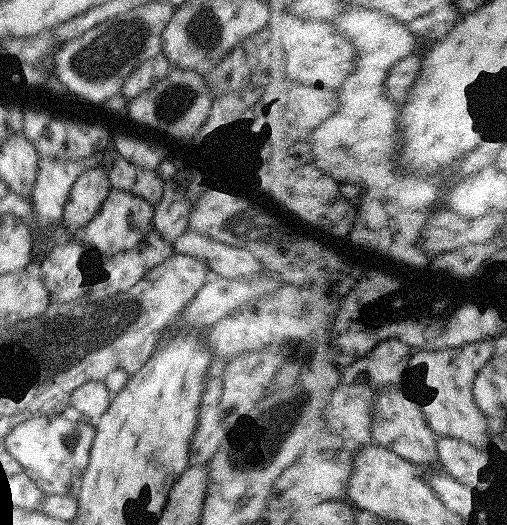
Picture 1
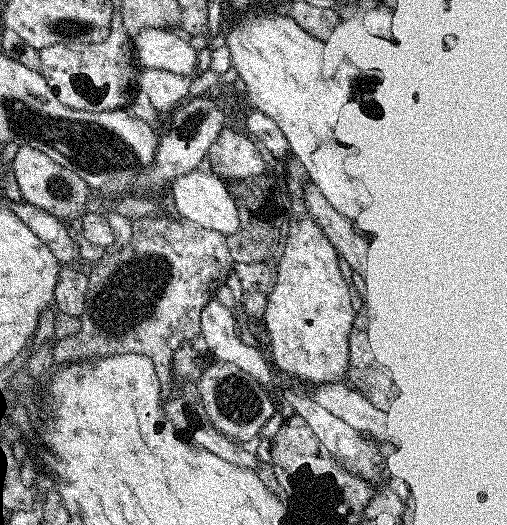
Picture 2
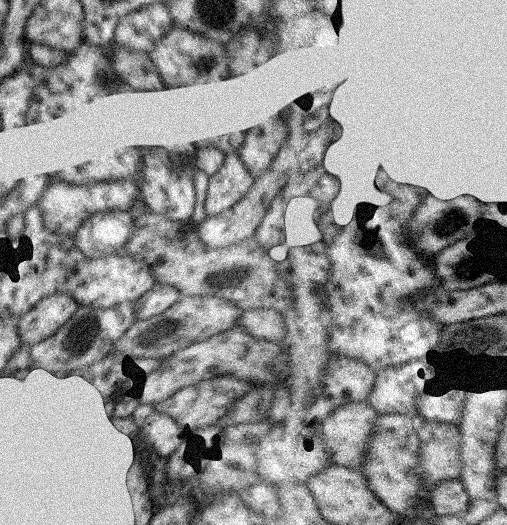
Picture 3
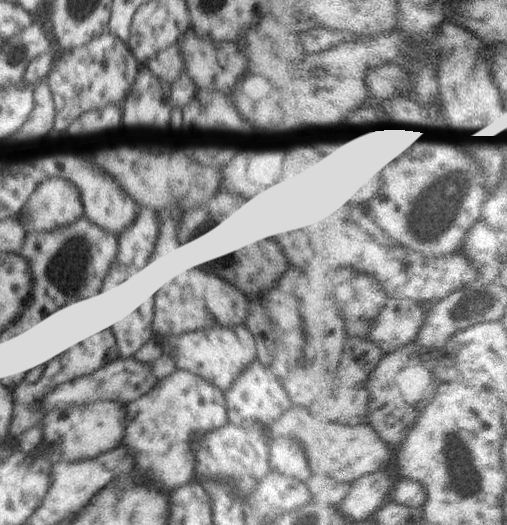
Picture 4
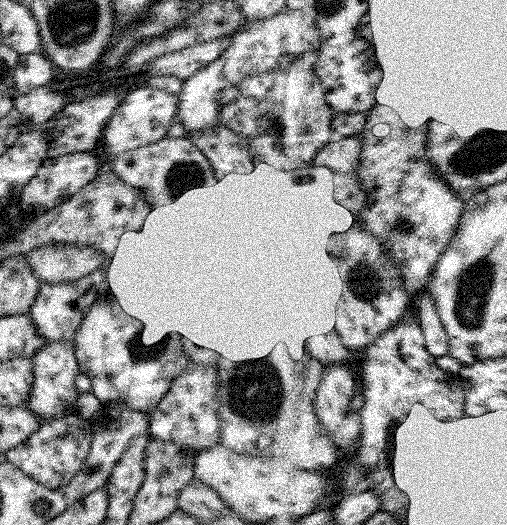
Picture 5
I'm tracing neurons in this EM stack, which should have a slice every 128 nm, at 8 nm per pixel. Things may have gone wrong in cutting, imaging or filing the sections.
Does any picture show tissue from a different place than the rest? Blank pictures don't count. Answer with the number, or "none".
2

